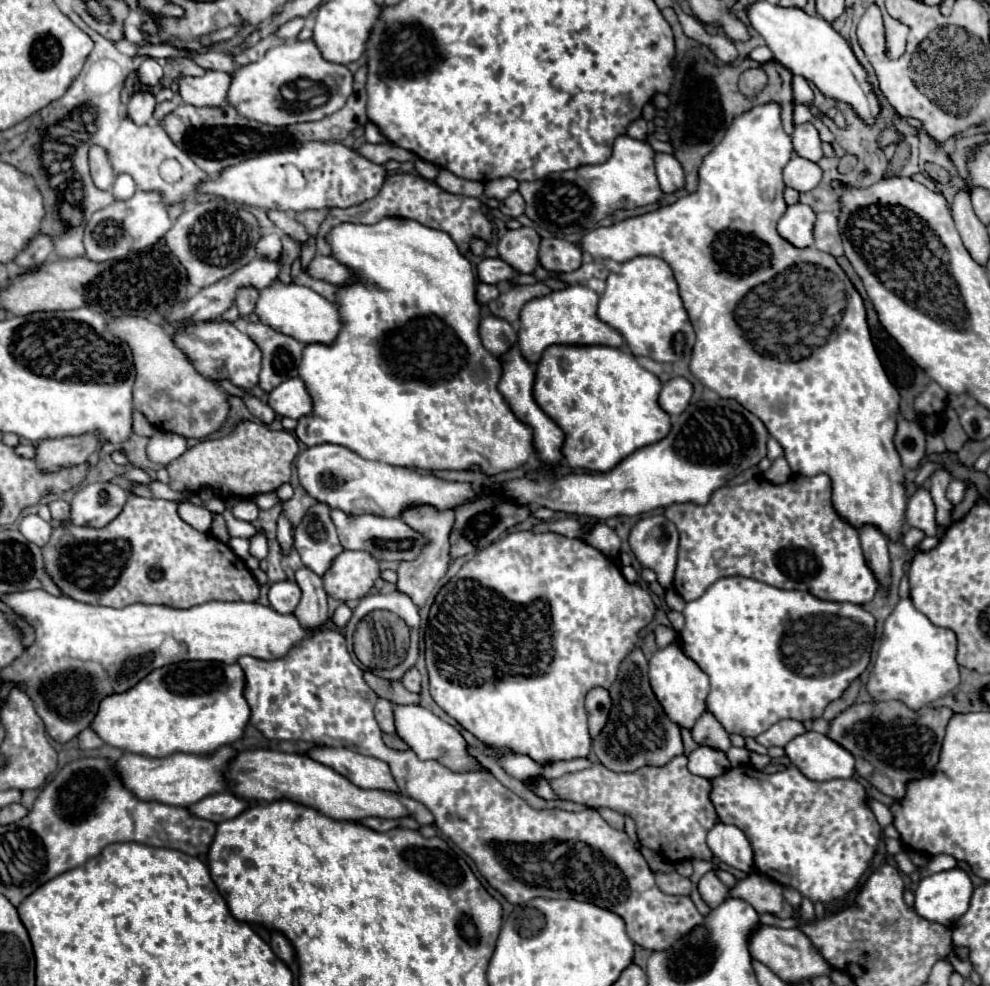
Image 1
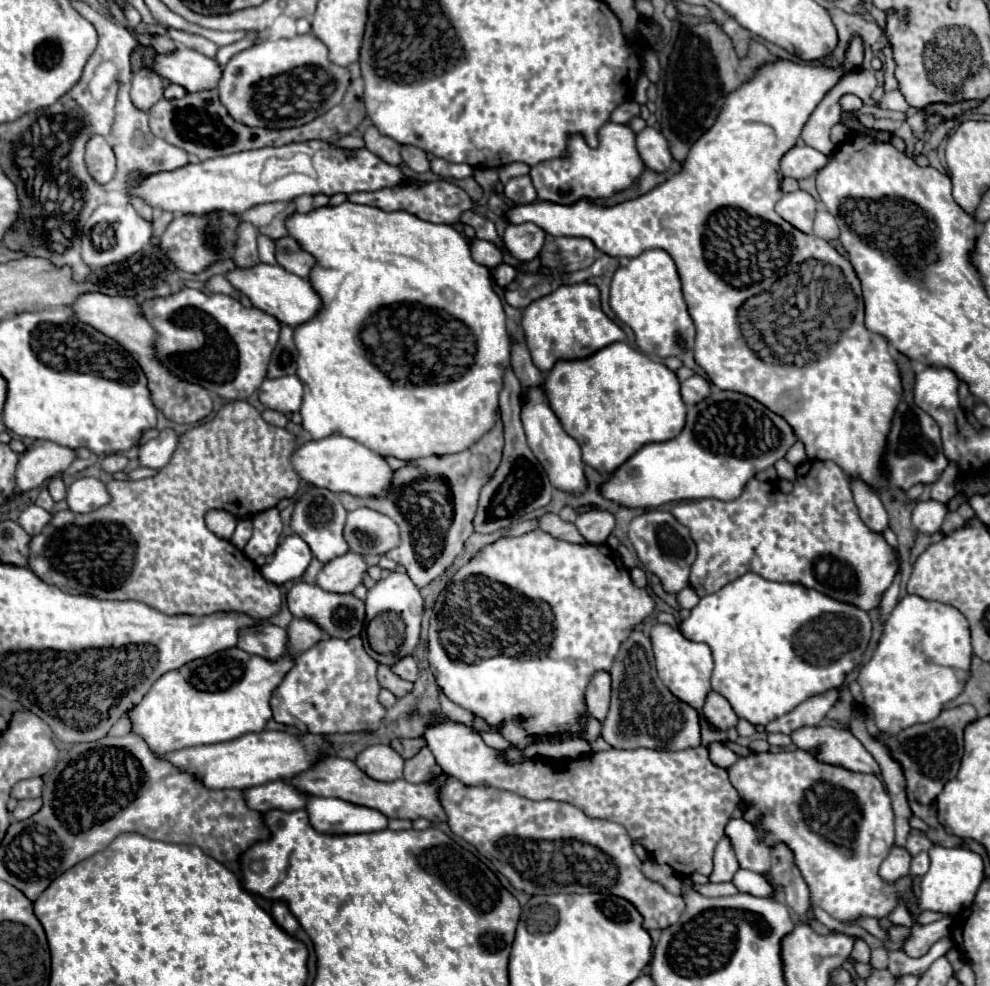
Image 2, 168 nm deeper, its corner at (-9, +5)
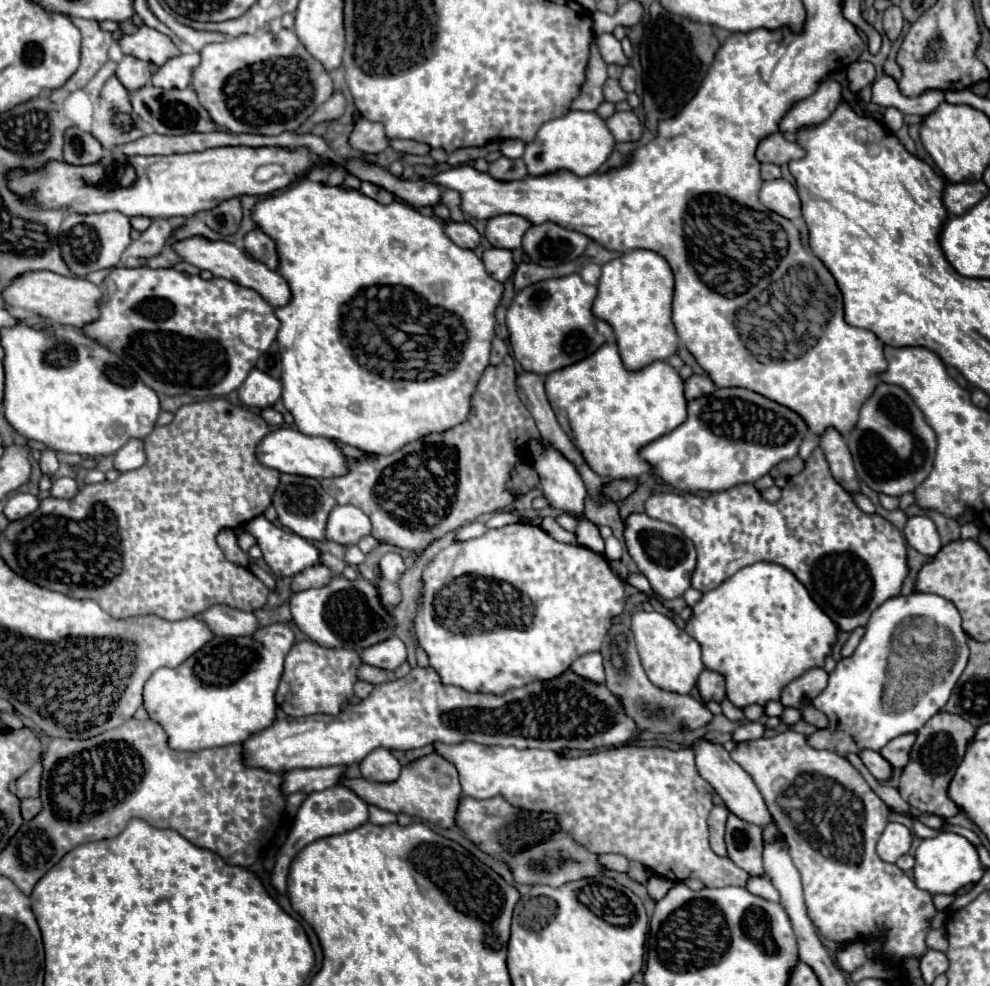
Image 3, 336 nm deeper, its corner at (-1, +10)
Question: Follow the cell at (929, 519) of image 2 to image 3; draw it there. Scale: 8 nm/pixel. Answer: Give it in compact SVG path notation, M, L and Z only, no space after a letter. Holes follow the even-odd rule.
M913 516L905 526L905 540L919 554L933 558L941 550L941 540L935 524L927 516Z

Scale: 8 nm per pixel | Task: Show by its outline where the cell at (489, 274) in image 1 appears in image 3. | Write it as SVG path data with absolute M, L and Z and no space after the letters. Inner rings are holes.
M445 222L447 236L461 248L473 250L479 244L479 234L469 222Z

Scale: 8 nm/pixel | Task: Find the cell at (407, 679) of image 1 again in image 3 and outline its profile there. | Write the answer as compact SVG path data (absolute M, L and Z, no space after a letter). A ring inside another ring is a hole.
M393 636L389 640L373 644L371 648L365 648L359 656L363 664L371 664L371 666L385 668L385 670L395 670L399 664L407 660L407 650L405 650L405 644L397 636Z

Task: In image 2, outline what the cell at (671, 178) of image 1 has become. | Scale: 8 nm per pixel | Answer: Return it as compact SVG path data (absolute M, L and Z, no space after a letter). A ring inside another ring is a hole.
M647 127L641 133L637 133L637 149L651 171L655 173L671 171L673 165L671 149L667 149L667 139L657 129Z

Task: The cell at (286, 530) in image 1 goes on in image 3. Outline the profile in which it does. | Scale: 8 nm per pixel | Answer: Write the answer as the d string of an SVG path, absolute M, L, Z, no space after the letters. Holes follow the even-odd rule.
M257 516L247 524L249 532L255 536L257 546L263 552L267 566L275 578L295 576L297 572L319 564L319 548L283 528L277 528L265 516Z

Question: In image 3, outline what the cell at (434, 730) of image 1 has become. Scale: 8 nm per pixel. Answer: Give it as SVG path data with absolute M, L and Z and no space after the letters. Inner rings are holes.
M463 742L457 746L435 744L435 750L457 766L465 796L479 800L503 796L515 808L551 812L561 820L561 828L589 852L621 854L627 860L641 862L657 876L673 882L695 878L703 882L705 888L745 886L749 880L749 874L735 866L731 858L717 856L709 848L707 816L713 808L713 788L699 776L691 748L669 750L625 744L581 758L563 758L553 750L517 750L511 746L483 746L475 742Z

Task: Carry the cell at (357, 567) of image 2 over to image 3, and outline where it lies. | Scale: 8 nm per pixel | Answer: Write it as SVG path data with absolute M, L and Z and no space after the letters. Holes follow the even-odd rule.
M311 566L291 580L291 592L301 592L307 588L319 588L325 586L331 580L331 570L327 566Z

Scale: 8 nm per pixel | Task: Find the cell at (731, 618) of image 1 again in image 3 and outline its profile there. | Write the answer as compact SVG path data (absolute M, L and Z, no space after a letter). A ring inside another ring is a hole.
M755 562L741 568L731 580L725 580L719 588L709 590L693 606L693 616L687 622L687 634L693 636L703 654L703 664L709 670L721 672L727 680L727 698L737 706L761 704L779 700L781 690L799 674L809 668L821 668L837 638L837 626L831 618L811 600L805 586L783 566L773 562Z

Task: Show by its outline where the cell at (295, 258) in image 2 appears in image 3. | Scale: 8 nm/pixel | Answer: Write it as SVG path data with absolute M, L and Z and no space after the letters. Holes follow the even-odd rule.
M259 228L251 230L245 234L243 238L243 248L261 264L265 264L267 268L275 270L277 268L277 252L275 252L275 242L261 232Z

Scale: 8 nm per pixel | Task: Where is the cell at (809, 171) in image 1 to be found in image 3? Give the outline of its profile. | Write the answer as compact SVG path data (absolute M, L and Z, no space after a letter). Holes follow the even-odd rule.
M775 132L775 134L769 134L765 136L759 146L757 146L757 152L755 152L755 158L759 162L771 162L771 164L787 164L789 160L797 160L803 156L803 150L795 144L795 142L789 142L783 138L783 134Z

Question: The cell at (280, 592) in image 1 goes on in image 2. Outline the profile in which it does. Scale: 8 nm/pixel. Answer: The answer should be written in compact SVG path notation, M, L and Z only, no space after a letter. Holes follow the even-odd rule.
M305 581L295 583L289 593L287 593L287 605L289 611L295 617L311 617L317 619L317 625L329 633L331 637L339 637L339 639L349 639L353 635L359 635L363 629L363 621L365 621L365 609L363 609L363 601L357 599L351 593L339 595L339 593L329 593L319 589L319 585L309 585Z

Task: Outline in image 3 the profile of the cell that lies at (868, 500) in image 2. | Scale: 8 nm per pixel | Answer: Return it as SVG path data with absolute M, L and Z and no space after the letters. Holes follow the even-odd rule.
M827 428L819 436L819 448L825 454L825 460L827 460L829 468L831 468L833 478L847 492L859 492L859 478L857 478L857 472L853 468L851 454L847 452L845 438L835 428Z

